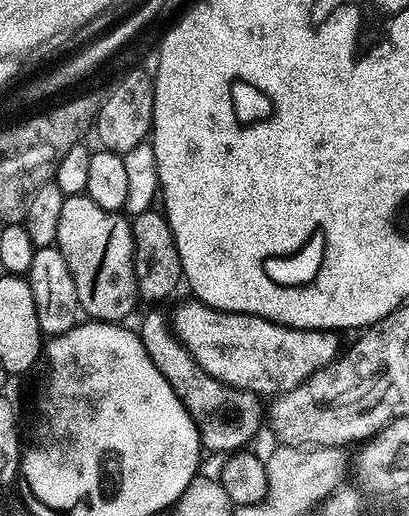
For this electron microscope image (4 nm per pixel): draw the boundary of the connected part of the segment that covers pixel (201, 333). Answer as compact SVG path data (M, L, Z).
M189 299L189 304L174 316L174 328L184 344L192 351L192 357L198 361L205 370L223 384L241 388L247 392L255 392L261 398L275 398L285 392L302 386L318 370L331 364L342 351L342 345L335 331L318 328L288 328L284 324L276 324L254 314L241 312L219 312L200 303L199 300Z

